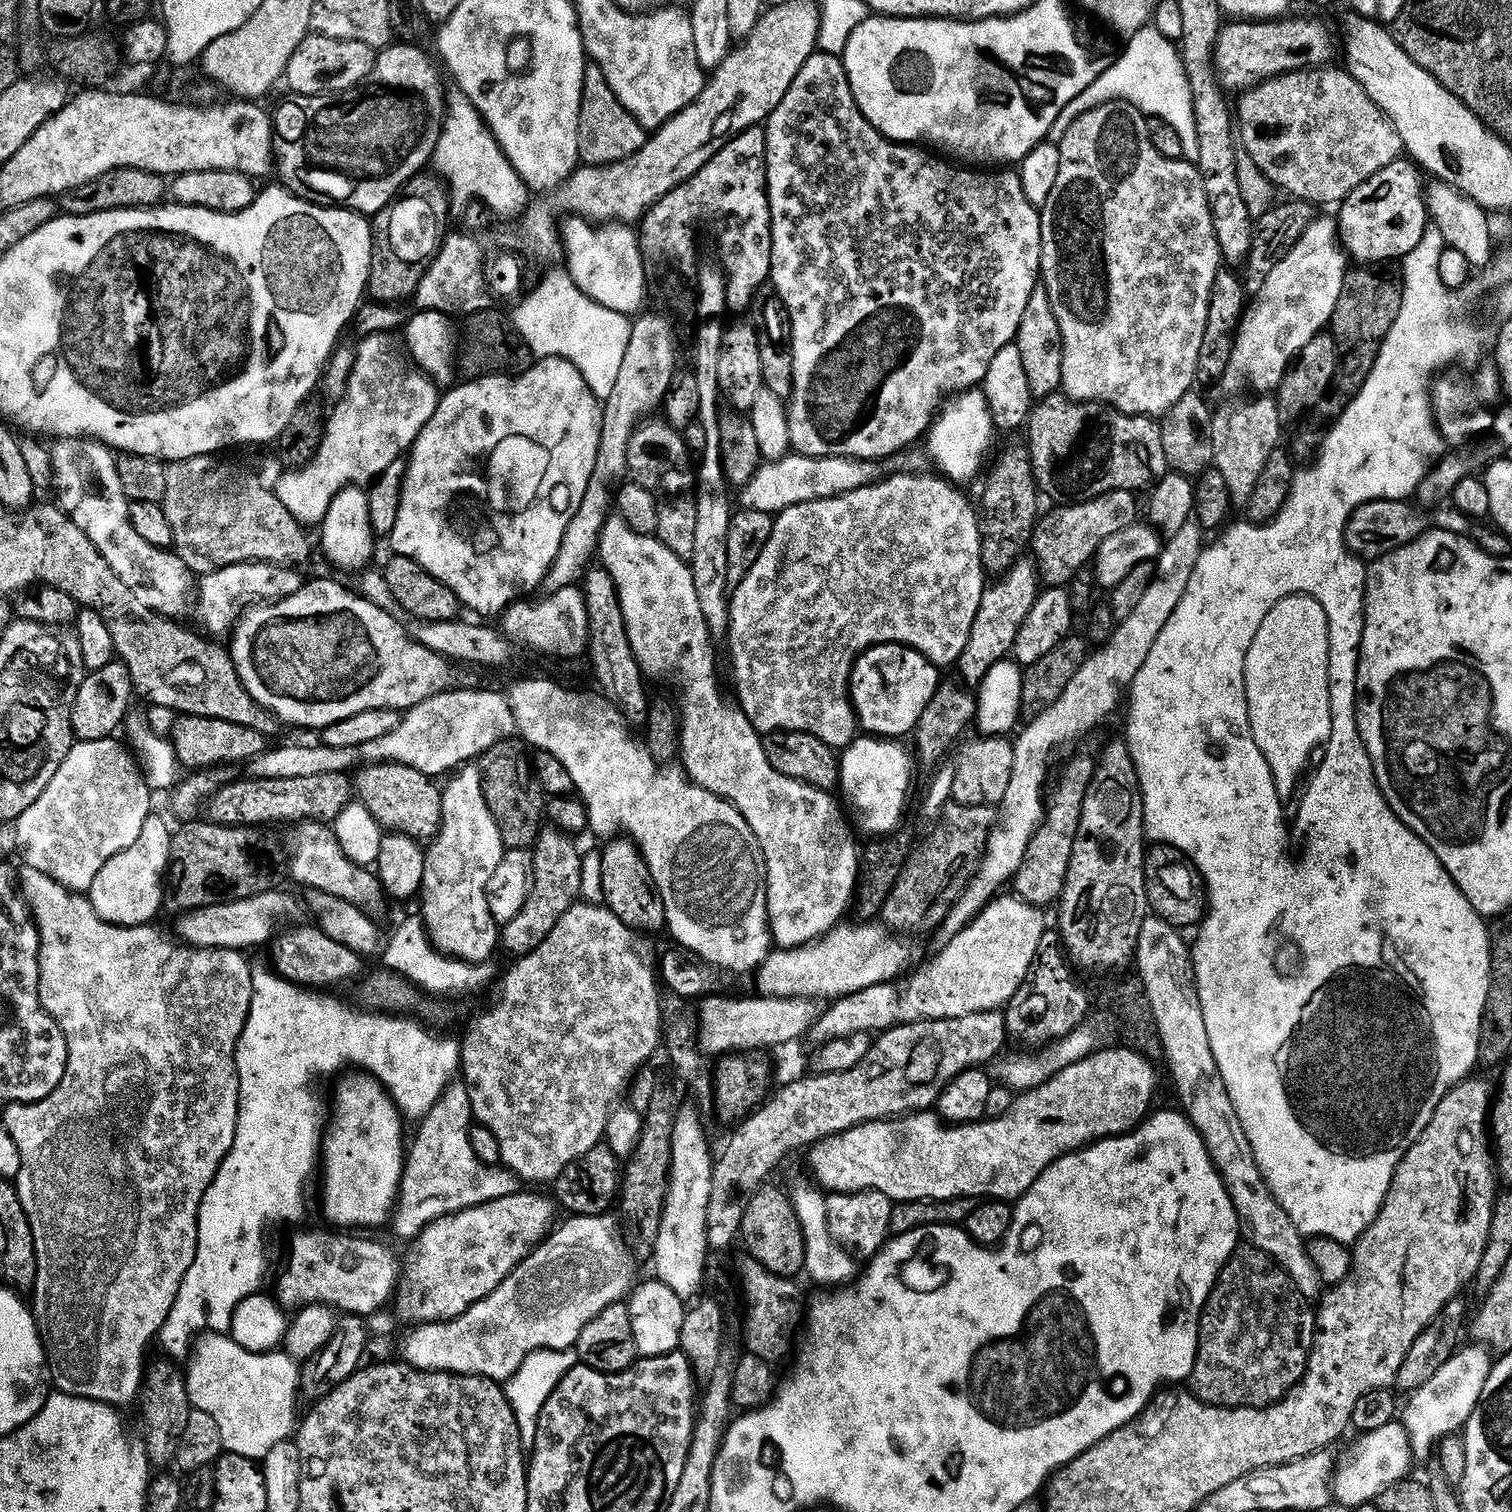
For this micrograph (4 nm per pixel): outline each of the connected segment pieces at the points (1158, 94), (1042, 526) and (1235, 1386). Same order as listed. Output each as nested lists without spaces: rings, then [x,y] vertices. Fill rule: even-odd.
[[[1152,26],[1133,33],[1127,44],[1126,57],[1114,63],[1102,76],[1097,79],[1095,77],[1086,90],[1087,95],[1092,99],[1125,97],[1138,100],[1142,111],[1157,119],[1166,118],[1178,131],[1183,146],[1190,152],[1197,151],[1198,134],[1193,92],[1177,45]]]
[[[1112,486],[1109,492],[1100,492],[1089,500],[1076,500],[1073,504],[1064,504],[1056,508],[1052,513],[1045,515],[1036,525],[1034,544],[1038,546],[1038,554],[1042,558],[1046,570],[1044,576],[1050,582],[1064,582],[1067,576],[1075,574],[1079,568],[1084,568],[1088,563],[1093,563],[1094,557],[1100,548],[1100,544],[1108,535],[1114,535],[1127,521],[1127,516],[1136,508],[1136,496],[1128,486]]]
[[[1237,1247],[1236,1253],[1228,1259],[1208,1300],[1194,1380],[1204,1388],[1217,1388],[1232,1396],[1253,1396],[1256,1402],[1275,1402],[1283,1400],[1307,1374],[1312,1349],[1316,1347],[1318,1316],[1313,1305],[1292,1284],[1290,1274],[1278,1259],[1260,1248],[1244,1247]]]

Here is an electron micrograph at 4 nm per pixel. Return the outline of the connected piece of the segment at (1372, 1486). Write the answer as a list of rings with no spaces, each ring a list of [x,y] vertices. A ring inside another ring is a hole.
[[[1395,1423],[1374,1429],[1360,1436],[1361,1440],[1348,1452],[1344,1461],[1339,1461],[1334,1478],[1334,1500],[1337,1505],[1345,1509],[1360,1508],[1363,1504],[1370,1505],[1382,1495],[1392,1484],[1405,1479],[1412,1468],[1413,1459],[1408,1457],[1403,1460],[1400,1456],[1390,1456],[1390,1447],[1395,1443],[1405,1443],[1406,1432],[1403,1427]],[[1412,1461],[1412,1462],[1411,1462]]]

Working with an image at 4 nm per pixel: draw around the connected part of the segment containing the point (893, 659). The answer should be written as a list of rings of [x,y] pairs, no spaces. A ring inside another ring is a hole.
[[[877,642],[860,653],[852,669],[851,693],[854,704],[861,713],[885,720],[888,724],[914,726],[920,721],[922,710],[940,689],[940,668],[924,652],[908,644],[883,644]]]

